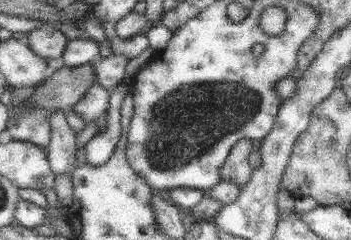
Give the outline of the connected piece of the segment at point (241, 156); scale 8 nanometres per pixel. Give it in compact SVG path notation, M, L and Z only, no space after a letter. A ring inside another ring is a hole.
M242 138L232 144L230 152L220 167L220 180L228 180L238 188L242 187L252 173L247 157L253 149L251 139Z

